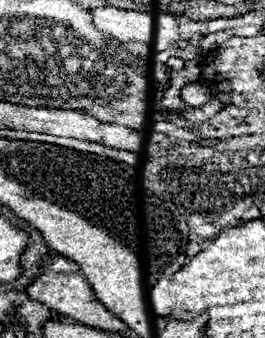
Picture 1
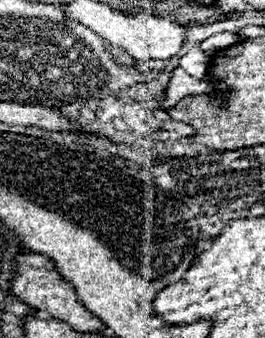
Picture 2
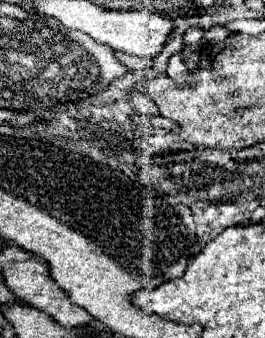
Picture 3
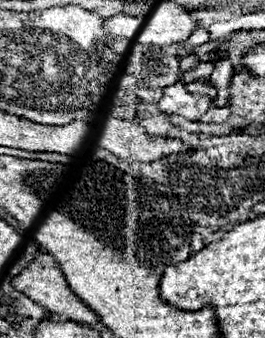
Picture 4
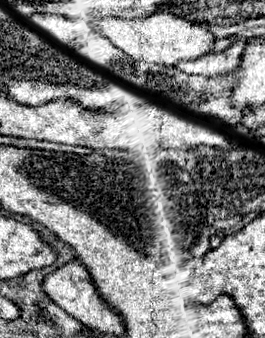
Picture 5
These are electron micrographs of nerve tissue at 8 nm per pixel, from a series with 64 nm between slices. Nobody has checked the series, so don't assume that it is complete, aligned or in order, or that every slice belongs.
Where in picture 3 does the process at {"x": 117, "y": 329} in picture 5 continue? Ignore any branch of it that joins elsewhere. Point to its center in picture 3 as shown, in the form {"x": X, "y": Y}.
{"x": 26, "y": 276}

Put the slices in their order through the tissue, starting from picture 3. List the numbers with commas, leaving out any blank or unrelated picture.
3, 2, 1, 4, 5

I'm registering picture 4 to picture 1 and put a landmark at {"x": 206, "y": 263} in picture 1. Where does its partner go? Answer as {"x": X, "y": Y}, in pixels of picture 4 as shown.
{"x": 208, "y": 255}

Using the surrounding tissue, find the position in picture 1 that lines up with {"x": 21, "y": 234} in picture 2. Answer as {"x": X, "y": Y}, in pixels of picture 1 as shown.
{"x": 32, "y": 232}

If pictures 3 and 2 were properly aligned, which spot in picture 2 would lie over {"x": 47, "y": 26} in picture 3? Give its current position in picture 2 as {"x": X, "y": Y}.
{"x": 51, "y": 25}

